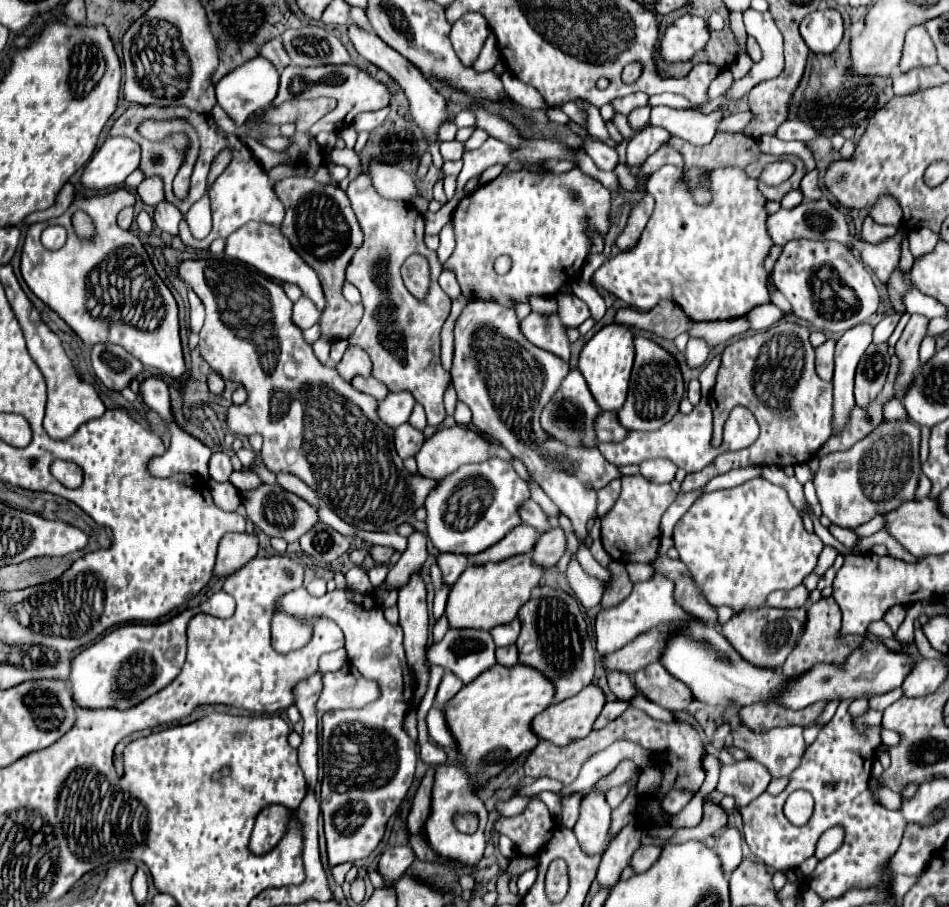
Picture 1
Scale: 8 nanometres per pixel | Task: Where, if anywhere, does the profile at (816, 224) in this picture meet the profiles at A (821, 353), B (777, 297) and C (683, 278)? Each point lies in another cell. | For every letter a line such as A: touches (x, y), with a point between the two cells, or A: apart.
A: apart
B: apart
C: touches (768, 231)

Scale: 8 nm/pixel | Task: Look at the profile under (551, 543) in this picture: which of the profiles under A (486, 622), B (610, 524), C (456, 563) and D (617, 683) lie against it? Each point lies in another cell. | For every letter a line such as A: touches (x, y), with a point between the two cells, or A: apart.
A: touches (534, 564)
B: apart
C: apart
D: apart

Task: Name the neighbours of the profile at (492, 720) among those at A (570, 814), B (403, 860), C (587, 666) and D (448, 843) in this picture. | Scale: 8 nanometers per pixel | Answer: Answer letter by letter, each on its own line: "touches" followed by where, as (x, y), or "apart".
A: apart
B: apart
C: touches (543, 675)
D: touches (468, 779)

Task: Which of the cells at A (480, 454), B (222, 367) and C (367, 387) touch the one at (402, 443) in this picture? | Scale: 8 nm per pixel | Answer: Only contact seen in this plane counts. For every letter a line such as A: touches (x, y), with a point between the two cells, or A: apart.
A: touches (419, 448)
B: touches (395, 448)
C: apart

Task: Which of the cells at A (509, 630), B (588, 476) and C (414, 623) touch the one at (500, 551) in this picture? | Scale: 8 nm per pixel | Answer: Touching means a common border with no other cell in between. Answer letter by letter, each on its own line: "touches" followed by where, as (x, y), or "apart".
A: apart
B: apart
C: apart

